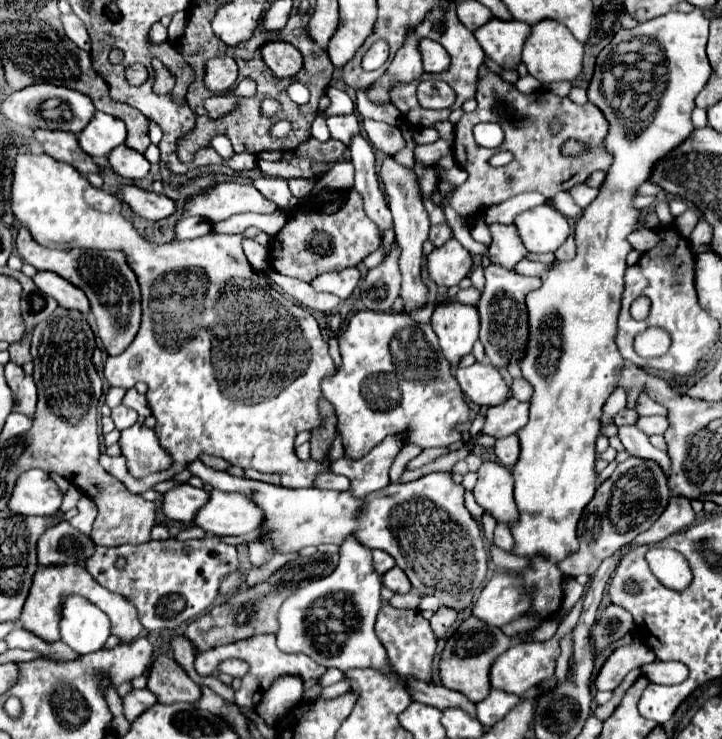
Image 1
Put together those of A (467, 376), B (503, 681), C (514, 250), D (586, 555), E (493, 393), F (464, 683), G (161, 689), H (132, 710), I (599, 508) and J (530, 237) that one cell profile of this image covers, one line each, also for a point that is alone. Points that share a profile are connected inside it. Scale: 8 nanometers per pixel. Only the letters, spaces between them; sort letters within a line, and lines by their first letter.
A E
B
C
D I
F
G
H
J

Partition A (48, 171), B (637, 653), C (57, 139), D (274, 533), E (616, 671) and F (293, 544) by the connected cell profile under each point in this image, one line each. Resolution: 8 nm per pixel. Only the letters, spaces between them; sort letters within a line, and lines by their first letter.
A
B E
C
D F

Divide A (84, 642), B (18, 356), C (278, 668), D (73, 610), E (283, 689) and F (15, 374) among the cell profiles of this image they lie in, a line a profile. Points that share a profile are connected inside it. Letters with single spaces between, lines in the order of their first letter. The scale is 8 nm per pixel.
A D
B
C
E
F

